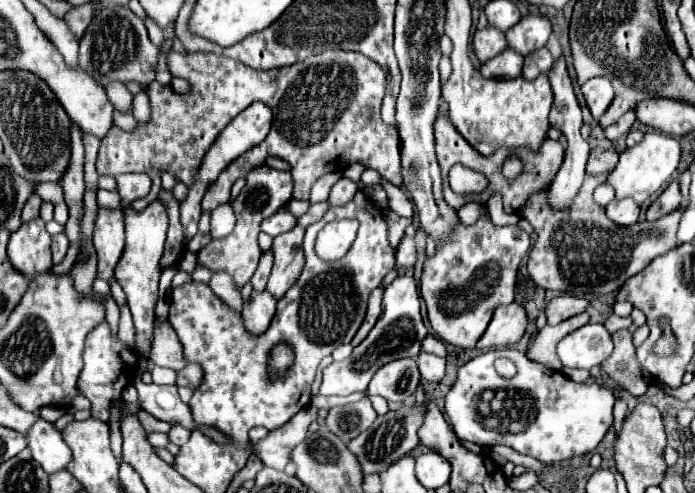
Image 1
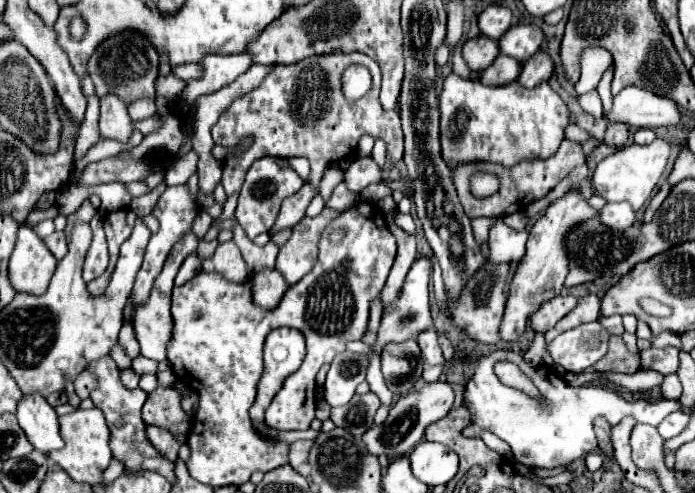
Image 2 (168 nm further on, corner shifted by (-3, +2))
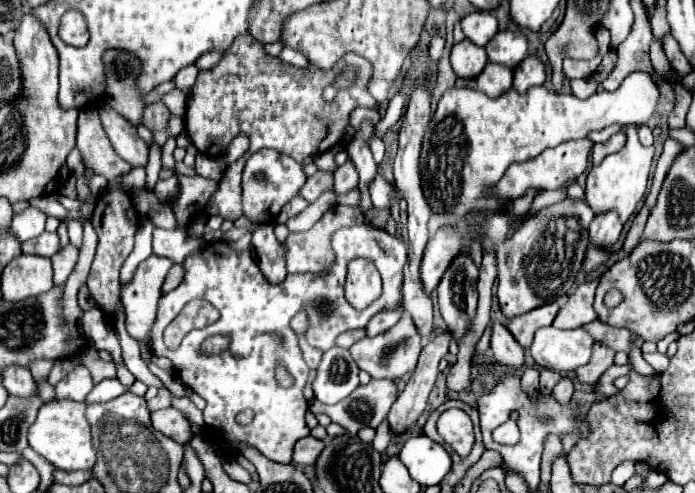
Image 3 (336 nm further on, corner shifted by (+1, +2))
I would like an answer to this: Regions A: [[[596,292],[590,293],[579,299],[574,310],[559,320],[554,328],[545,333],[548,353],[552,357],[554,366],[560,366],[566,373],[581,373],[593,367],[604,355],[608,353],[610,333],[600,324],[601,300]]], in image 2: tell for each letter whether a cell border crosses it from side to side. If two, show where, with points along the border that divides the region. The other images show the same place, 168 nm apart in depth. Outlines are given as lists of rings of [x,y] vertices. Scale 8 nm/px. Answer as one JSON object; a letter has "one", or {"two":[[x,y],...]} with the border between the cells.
{"A":{"two":[[598,321],[594,320],[577,324],[559,333],[547,344]]}}

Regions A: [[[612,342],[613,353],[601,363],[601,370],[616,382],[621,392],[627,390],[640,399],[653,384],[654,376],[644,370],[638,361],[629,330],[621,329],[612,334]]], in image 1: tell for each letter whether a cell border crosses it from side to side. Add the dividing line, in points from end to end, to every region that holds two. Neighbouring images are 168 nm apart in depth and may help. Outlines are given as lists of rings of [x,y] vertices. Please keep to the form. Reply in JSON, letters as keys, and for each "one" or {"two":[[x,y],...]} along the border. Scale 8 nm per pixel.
{"A":"one"}

